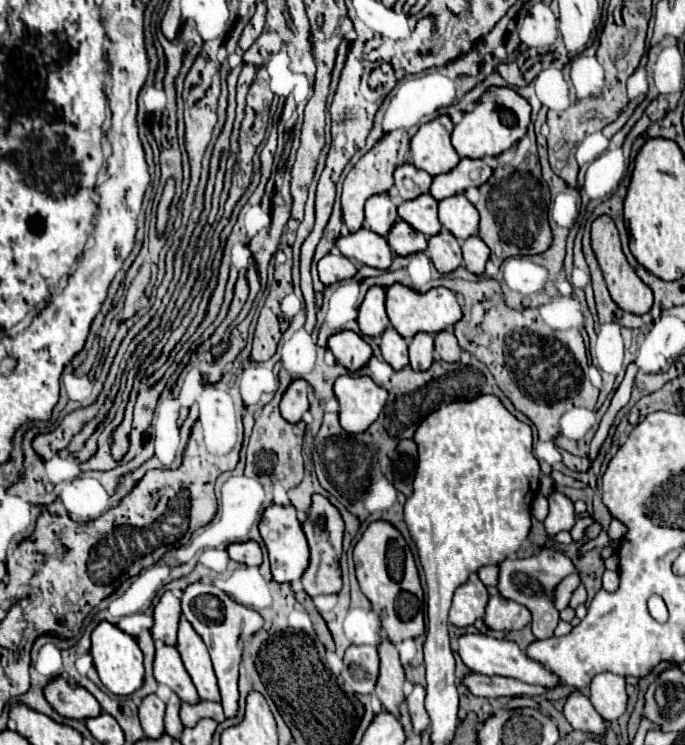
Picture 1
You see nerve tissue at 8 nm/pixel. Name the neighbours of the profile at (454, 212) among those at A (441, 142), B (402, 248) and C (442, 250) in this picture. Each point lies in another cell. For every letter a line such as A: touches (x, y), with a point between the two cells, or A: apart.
A: apart
B: apart
C: touches (451, 233)

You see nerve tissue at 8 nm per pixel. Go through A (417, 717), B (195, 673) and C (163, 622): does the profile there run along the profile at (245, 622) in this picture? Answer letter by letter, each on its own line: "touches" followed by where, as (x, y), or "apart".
A: apart
B: touches (207, 651)
C: touches (180, 605)

